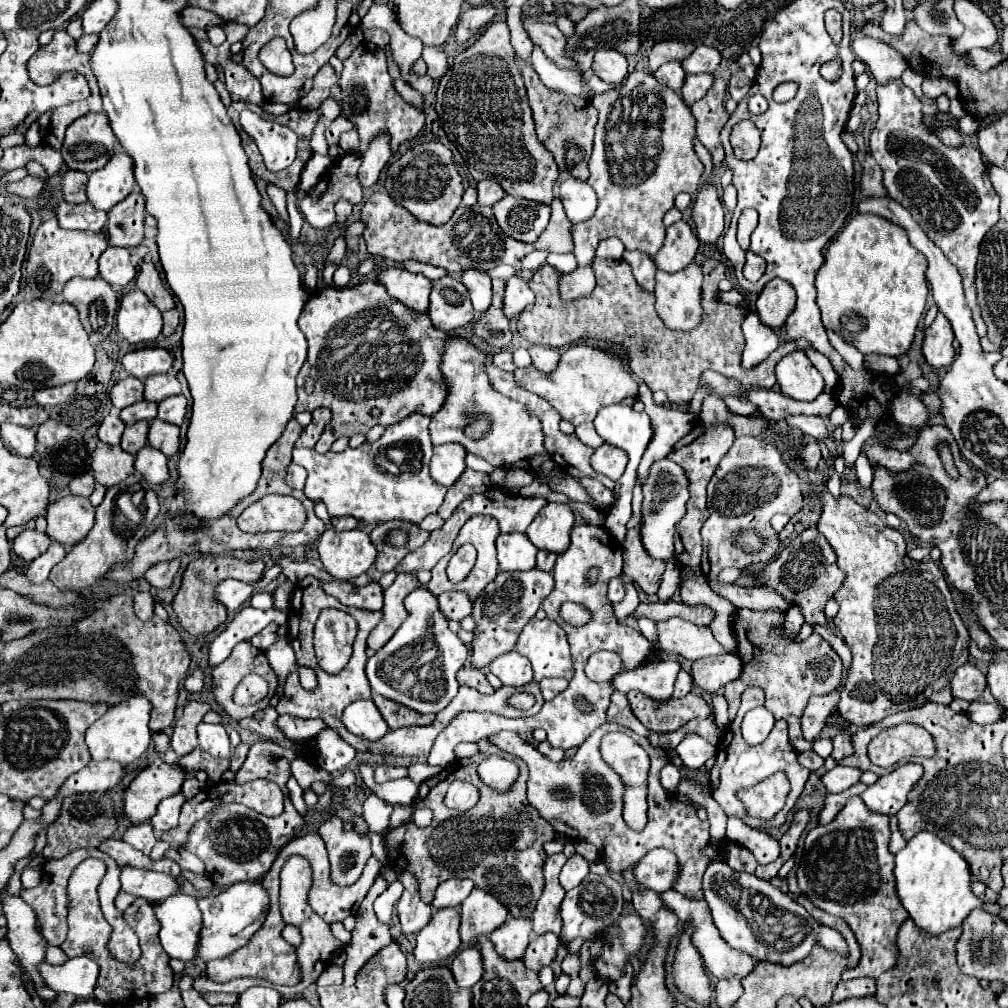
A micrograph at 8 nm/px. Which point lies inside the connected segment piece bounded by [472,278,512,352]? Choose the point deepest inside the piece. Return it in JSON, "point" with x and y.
{"point":[492,328]}

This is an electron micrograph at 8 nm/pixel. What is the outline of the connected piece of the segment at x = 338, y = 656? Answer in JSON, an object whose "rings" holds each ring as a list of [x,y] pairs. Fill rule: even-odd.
{"rings":[[[334,608],[320,612],[313,643],[317,663],[324,672],[335,675],[348,664],[356,632],[358,624],[350,614]]]}

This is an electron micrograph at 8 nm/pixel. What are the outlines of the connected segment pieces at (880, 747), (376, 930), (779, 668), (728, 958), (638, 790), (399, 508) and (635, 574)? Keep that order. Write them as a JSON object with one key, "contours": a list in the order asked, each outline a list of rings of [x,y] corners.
{"contours":[[[[900,724],[878,734],[868,746],[868,758],[876,766],[892,766],[906,756],[934,756],[934,739],[916,724]]],[[[378,876],[376,886],[370,888],[370,894],[364,898],[358,914],[356,914],[356,926],[352,930],[352,942],[346,946],[346,964],[344,964],[344,984],[350,986],[356,978],[356,972],[362,968],[362,964],[372,958],[380,948],[388,946],[392,942],[388,924],[380,922],[376,918],[376,912],[372,908],[374,900],[380,896],[382,890],[386,890],[386,880]]],[[[752,610],[734,612],[732,630],[740,638],[738,654],[742,660],[742,674],[738,680],[724,686],[724,696],[728,700],[730,720],[734,720],[736,710],[740,706],[742,688],[760,686],[766,692],[766,708],[774,714],[776,720],[784,720],[788,724],[790,744],[796,750],[810,750],[810,742],[804,742],[802,728],[800,728],[806,702],[812,694],[828,696],[842,686],[844,680],[842,660],[832,650],[832,646],[826,640],[822,640],[818,634],[812,634],[804,642],[782,638],[778,634],[782,622],[784,622],[782,612],[752,612]]],[[[662,892],[660,894],[660,900],[664,902],[664,906],[674,912],[678,916],[680,922],[686,922],[690,928],[692,928],[692,934],[690,934],[690,940],[694,944],[694,948],[700,952],[700,958],[704,962],[704,968],[714,976],[714,978],[744,978],[756,964],[756,960],[740,950],[734,950],[730,948],[718,934],[718,928],[714,926],[712,922],[712,916],[710,916],[710,910],[708,910],[708,904],[704,900],[688,900],[684,898],[682,894],[678,892]]],[[[614,732],[614,734],[606,734],[602,738],[602,744],[600,744],[600,754],[602,754],[602,760],[618,774],[618,778],[622,780],[624,784],[624,822],[630,826],[630,828],[644,828],[646,824],[646,812],[647,806],[647,789],[648,789],[648,772],[650,768],[650,757],[646,754],[646,750],[634,741],[628,734],[624,732]]],[[[408,416],[400,424],[388,426],[386,432],[376,442],[364,442],[358,448],[346,448],[344,452],[318,454],[312,448],[294,448],[294,464],[306,468],[308,478],[304,486],[304,496],[312,502],[324,502],[330,516],[352,516],[364,524],[378,524],[386,520],[410,520],[422,522],[428,514],[434,514],[446,496],[446,488],[434,484],[428,476],[428,464],[432,456],[432,442],[428,434],[428,416]]],[[[642,524],[632,528],[626,534],[626,540],[622,542],[624,550],[624,572],[640,586],[648,595],[654,595],[659,589],[662,575],[665,570],[665,562],[656,558],[650,558],[646,548],[642,548],[640,540],[640,528]]]]}

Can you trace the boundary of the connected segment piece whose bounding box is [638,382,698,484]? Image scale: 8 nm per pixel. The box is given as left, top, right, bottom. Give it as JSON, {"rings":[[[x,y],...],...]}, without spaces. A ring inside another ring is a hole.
{"rings":[[[644,382],[639,385],[638,400],[644,402],[646,406],[644,412],[650,416],[652,422],[652,440],[638,466],[638,480],[640,484],[644,484],[648,480],[652,464],[662,460],[672,450],[672,444],[676,444],[676,440],[680,440],[680,436],[684,436],[684,432],[688,432],[688,428],[692,428],[692,424],[696,424],[698,418],[684,410],[654,404],[652,392]]]}

